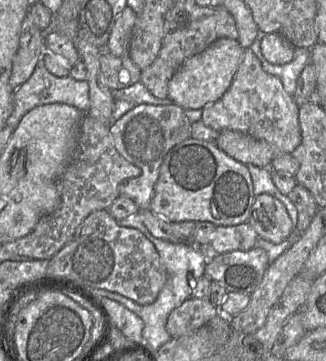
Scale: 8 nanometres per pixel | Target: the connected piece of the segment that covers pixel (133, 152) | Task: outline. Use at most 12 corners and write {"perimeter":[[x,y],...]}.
{"perimeter":[[174,103],[139,104],[111,123],[116,150],[141,170],[119,196],[150,209],[164,157],[191,137]]}

